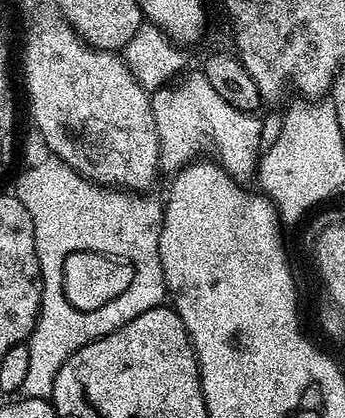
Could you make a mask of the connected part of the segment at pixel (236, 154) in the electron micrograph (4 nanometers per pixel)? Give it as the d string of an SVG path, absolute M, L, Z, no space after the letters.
M201 71L186 75L156 89L150 96L151 110L158 133L160 168L164 172L176 173L201 156L210 155L235 181L242 185L246 184L247 180L250 178L252 180L258 172L262 154L259 147L261 119L256 114L238 111L231 103L222 99Z

